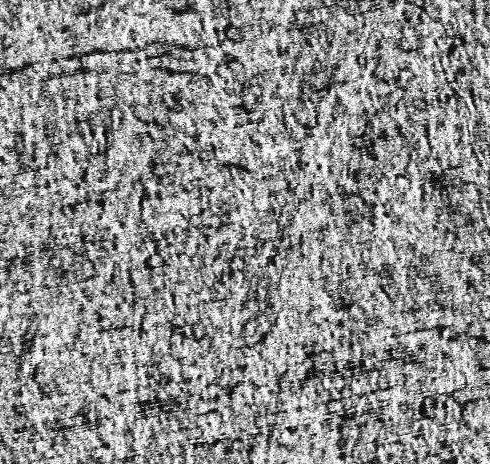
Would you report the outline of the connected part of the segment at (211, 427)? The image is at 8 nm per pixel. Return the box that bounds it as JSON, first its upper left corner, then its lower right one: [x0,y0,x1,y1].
[197,413,223,445]

